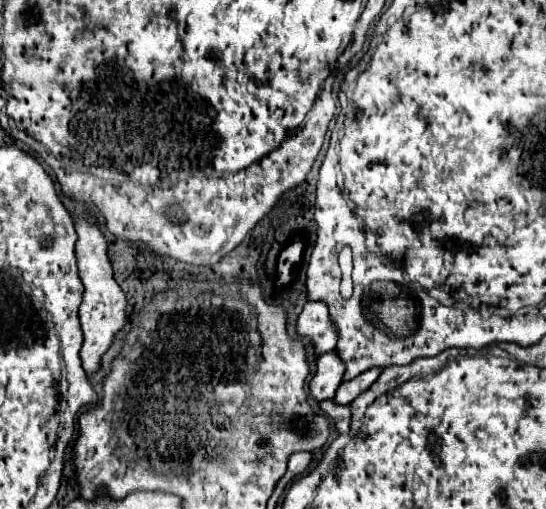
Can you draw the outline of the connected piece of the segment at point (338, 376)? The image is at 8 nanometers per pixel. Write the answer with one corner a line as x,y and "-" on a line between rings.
336,350
322,354
318,358
318,372
310,382
310,394
316,400
332,398
336,388
342,382
342,376
344,376
344,362
340,362
340,356
336,354

